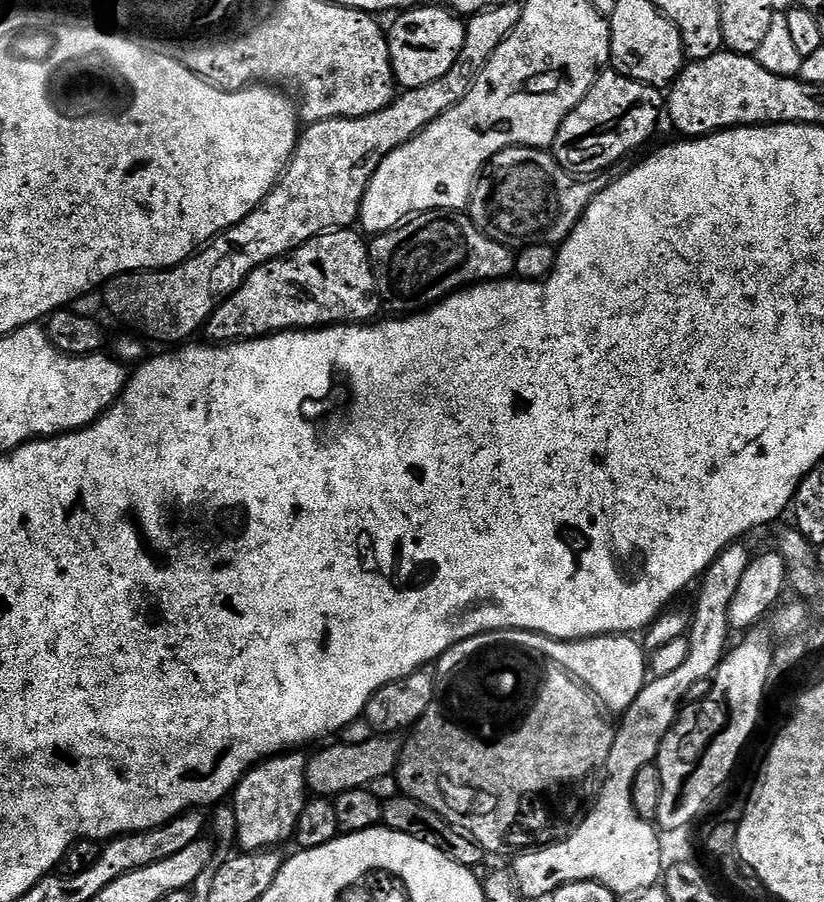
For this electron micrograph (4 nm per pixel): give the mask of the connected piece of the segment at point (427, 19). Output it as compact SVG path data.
M417 6L401 11L396 18L386 35L394 78L401 89L426 86L437 78L442 78L442 74L446 74L446 70L458 62L458 54L462 54L462 46L466 42L466 30L465 21L457 13L444 6Z

